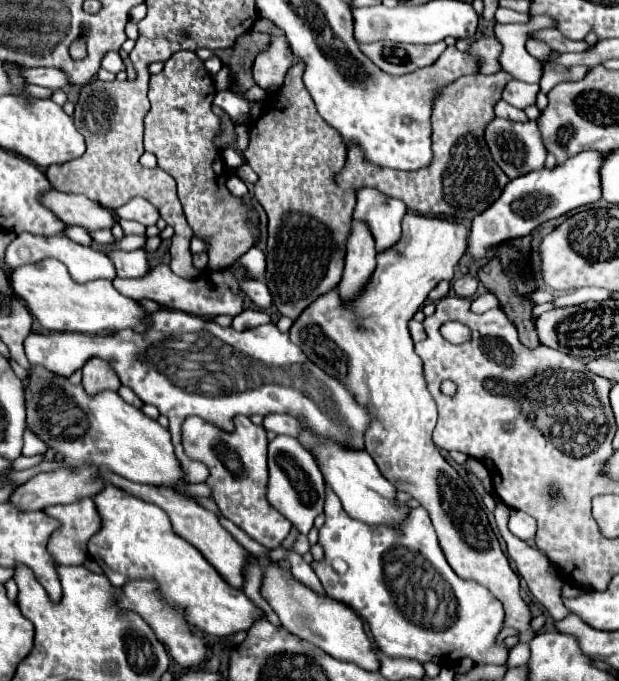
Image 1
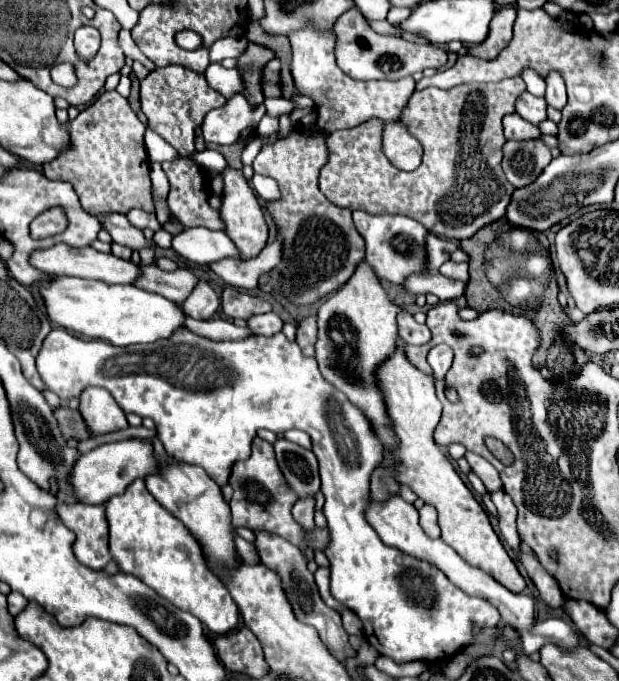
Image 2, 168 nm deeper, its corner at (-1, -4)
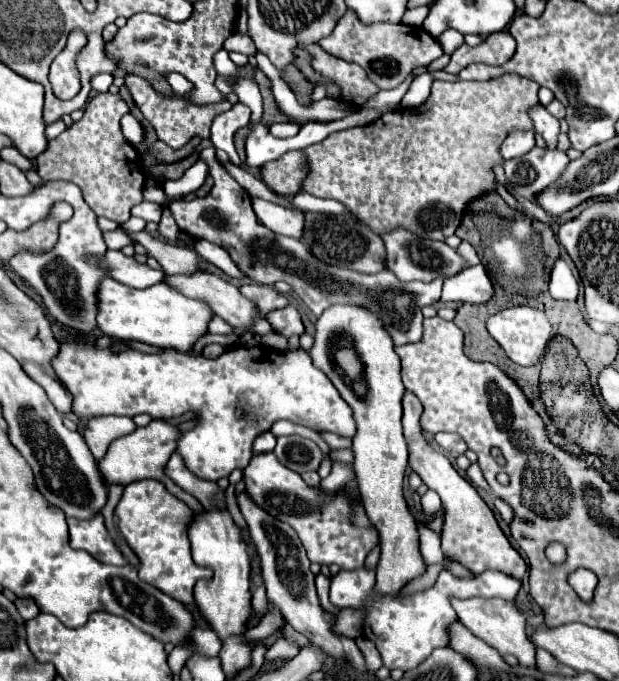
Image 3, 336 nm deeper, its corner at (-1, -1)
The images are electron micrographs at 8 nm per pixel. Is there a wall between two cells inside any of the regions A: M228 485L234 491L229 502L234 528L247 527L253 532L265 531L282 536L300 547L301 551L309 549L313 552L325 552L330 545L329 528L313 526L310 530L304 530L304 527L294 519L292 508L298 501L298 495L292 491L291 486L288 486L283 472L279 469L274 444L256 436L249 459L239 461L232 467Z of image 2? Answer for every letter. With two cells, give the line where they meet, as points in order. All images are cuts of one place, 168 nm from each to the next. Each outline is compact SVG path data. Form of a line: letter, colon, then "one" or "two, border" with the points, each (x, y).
A: one

